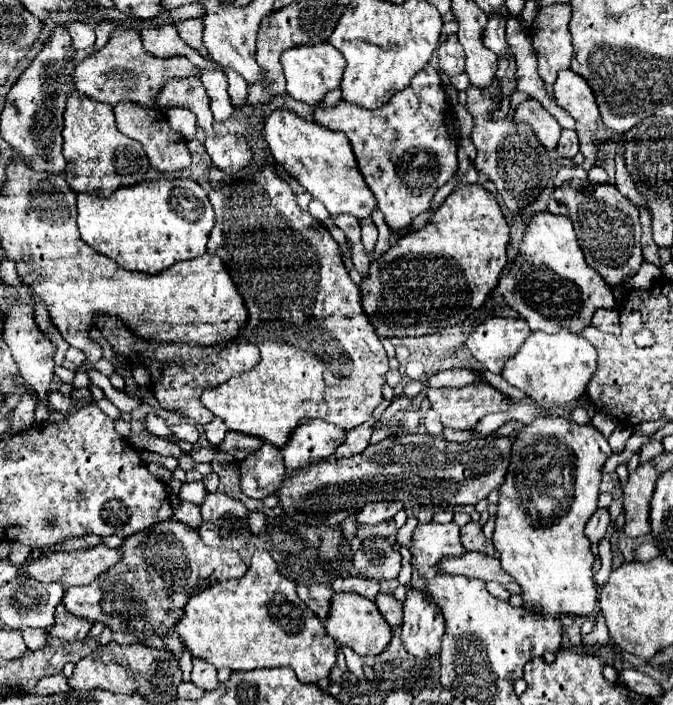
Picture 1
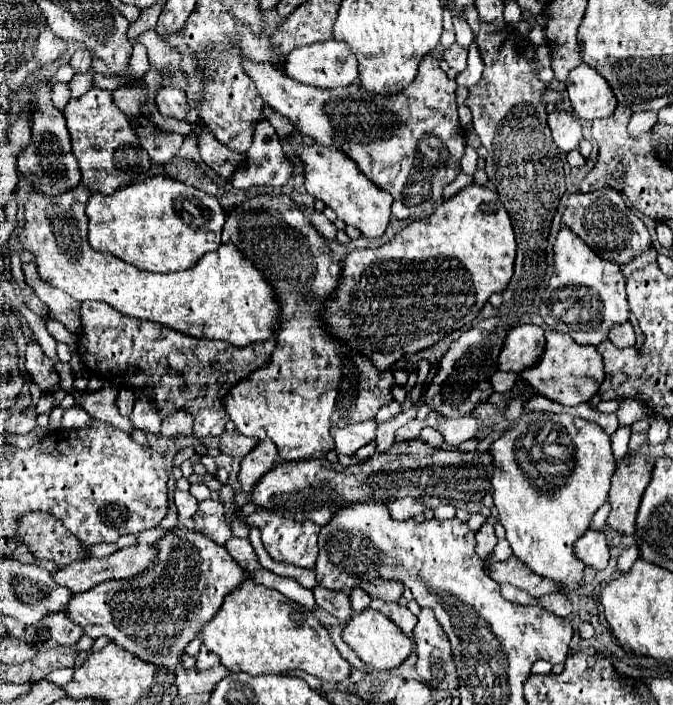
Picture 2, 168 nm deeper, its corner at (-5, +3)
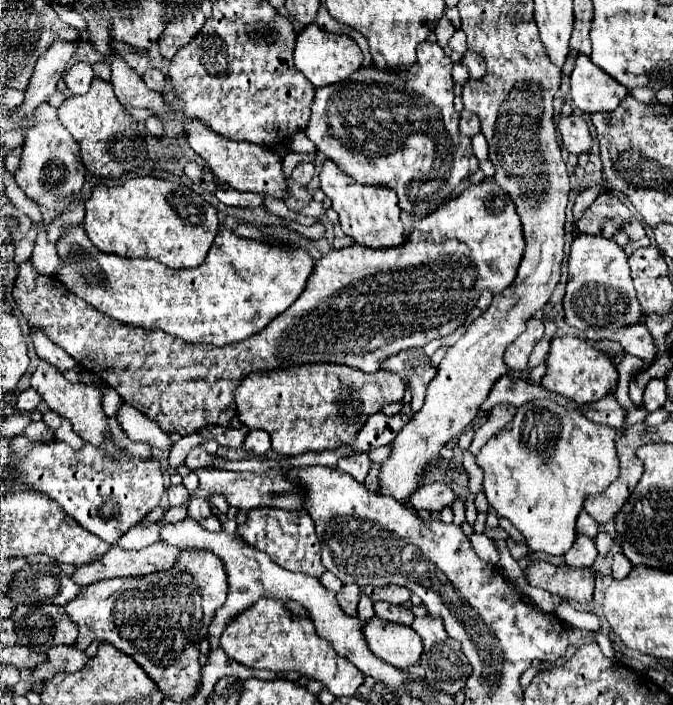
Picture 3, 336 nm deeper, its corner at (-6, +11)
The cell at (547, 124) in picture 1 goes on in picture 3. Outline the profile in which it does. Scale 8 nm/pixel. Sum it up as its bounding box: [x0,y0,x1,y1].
[559,115,591,155]

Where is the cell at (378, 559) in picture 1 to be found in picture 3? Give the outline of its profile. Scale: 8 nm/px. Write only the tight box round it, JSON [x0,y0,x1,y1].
[365,585,411,605]

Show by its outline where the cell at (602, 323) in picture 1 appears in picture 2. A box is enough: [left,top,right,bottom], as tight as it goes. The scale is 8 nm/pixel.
[608,321,636,347]

